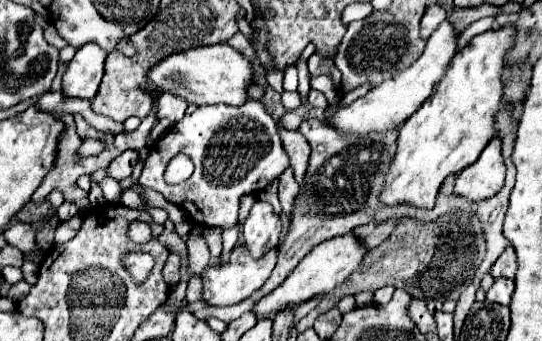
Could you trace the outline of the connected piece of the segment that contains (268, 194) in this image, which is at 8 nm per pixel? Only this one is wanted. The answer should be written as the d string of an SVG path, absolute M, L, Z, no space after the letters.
M273 181L273 185L269 185L269 189L263 189L257 197L271 203L275 213L281 213L281 205L279 205L279 199L277 199L277 181Z

